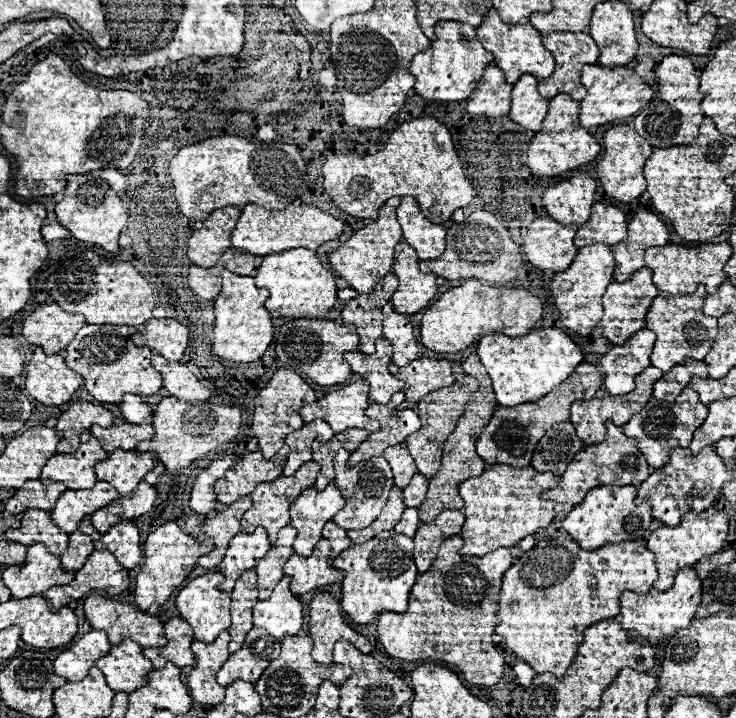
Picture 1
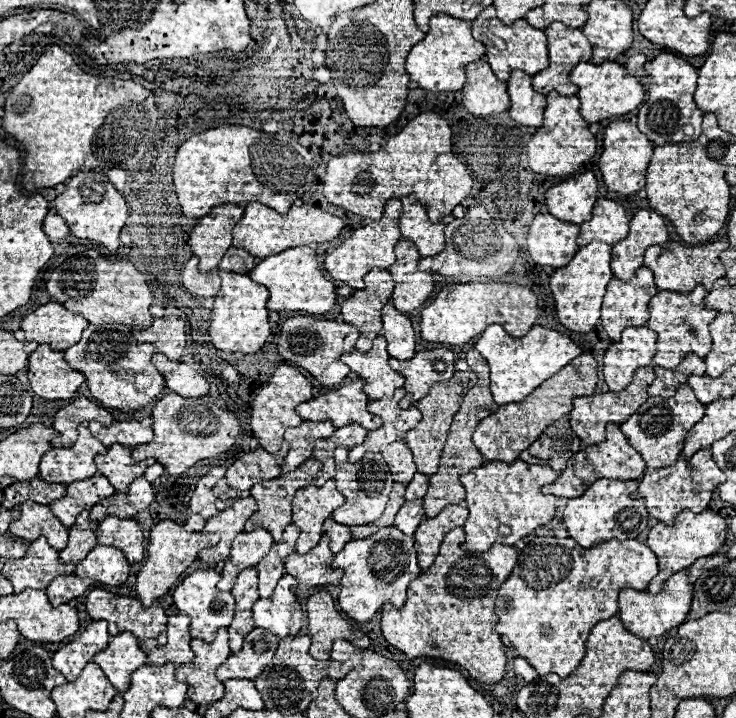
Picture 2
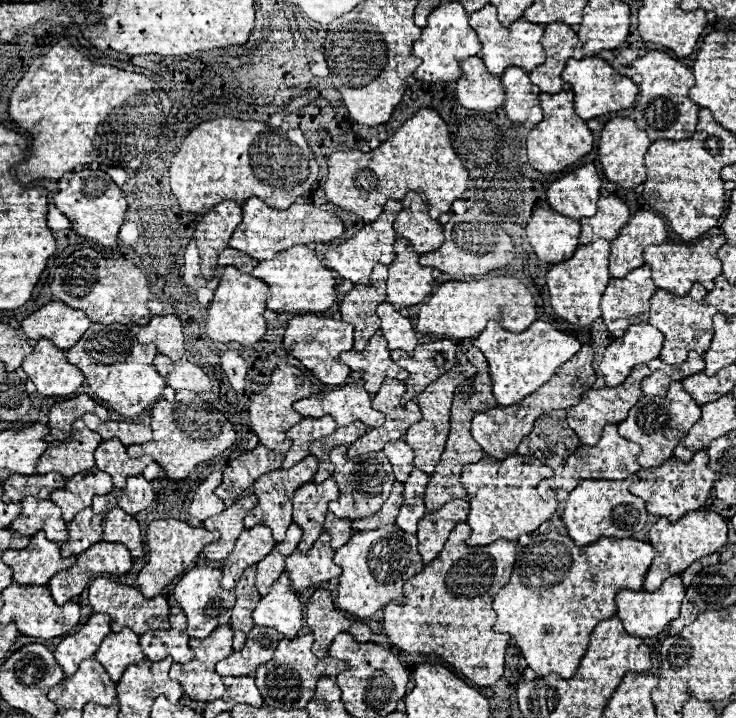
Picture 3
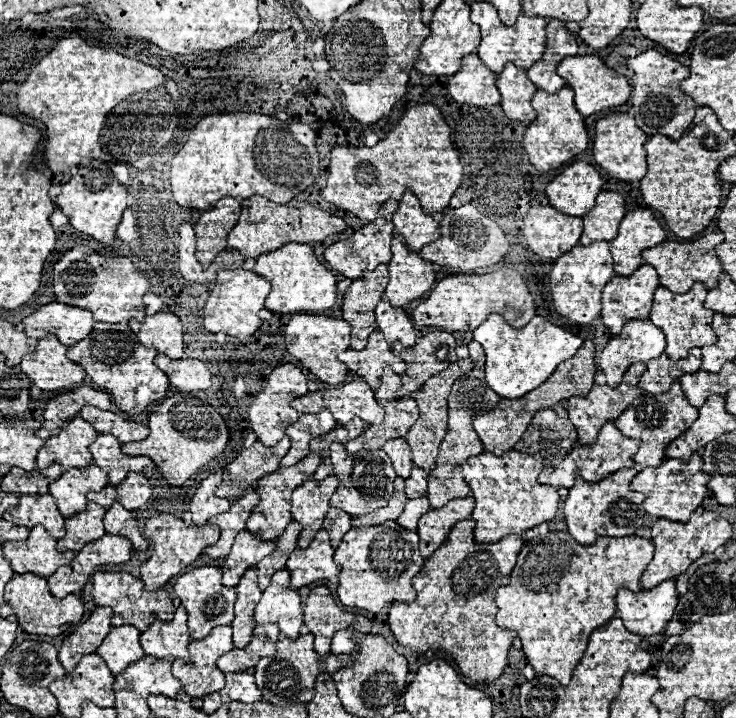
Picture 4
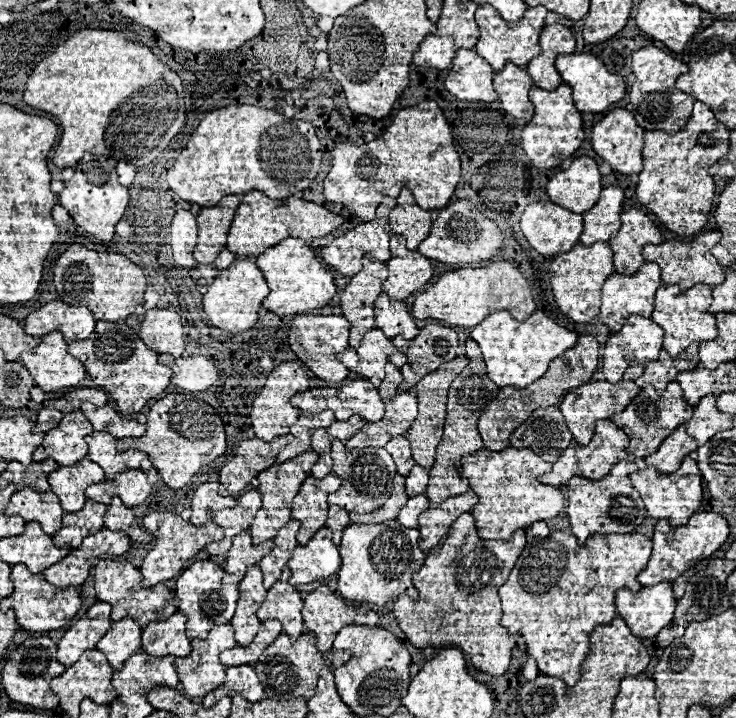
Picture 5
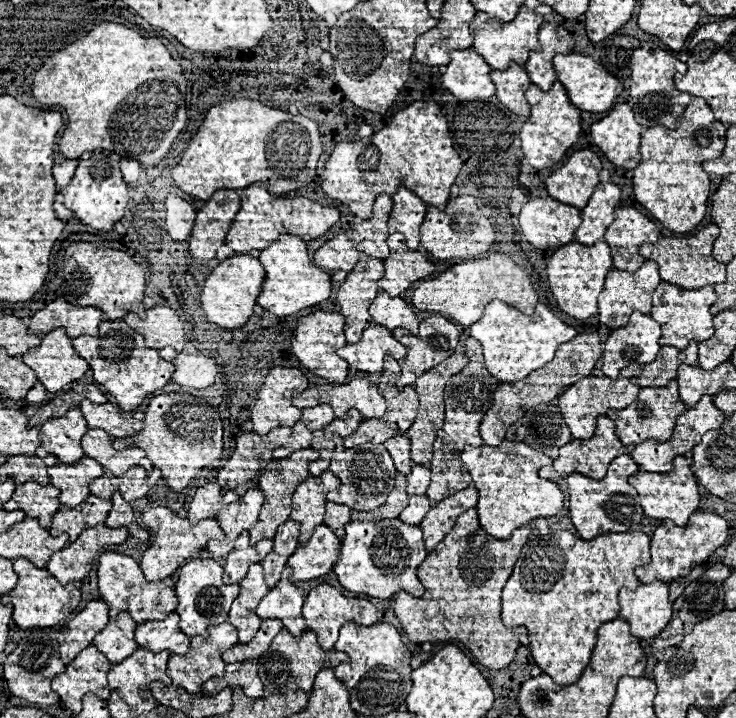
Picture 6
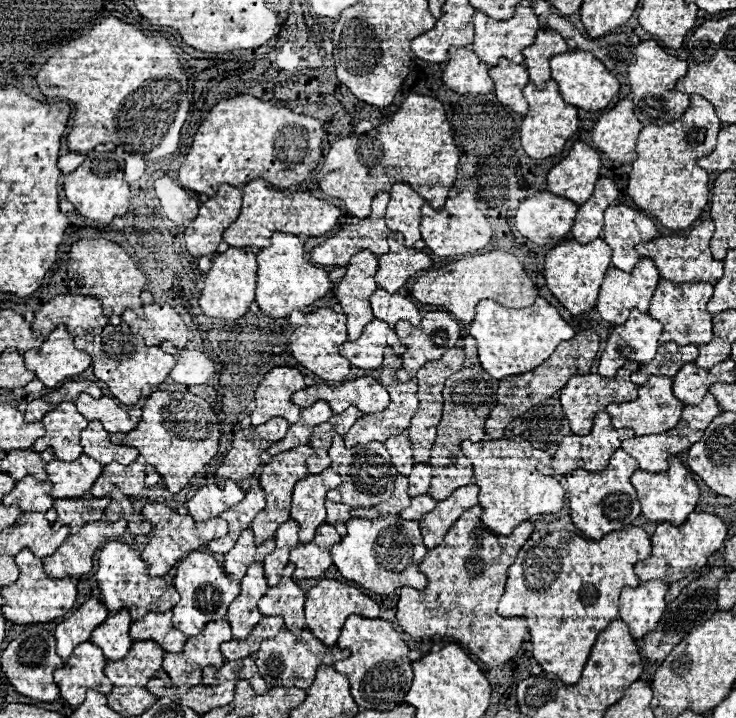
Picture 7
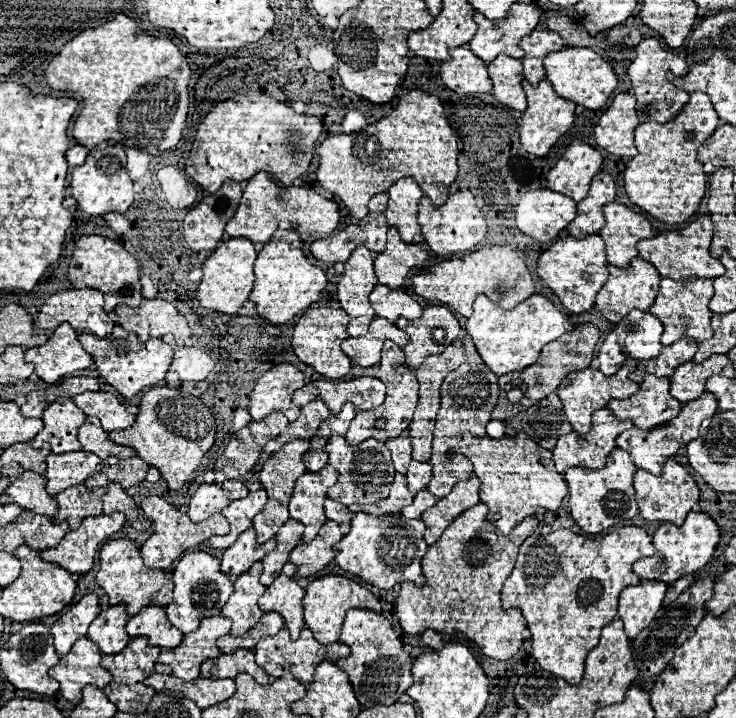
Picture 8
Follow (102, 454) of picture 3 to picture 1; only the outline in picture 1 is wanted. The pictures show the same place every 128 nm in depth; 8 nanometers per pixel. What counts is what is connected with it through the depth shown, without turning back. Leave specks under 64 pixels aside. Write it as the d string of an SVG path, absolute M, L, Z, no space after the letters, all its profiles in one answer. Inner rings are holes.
M118 450L112 452L108 460L96 464L94 470L98 480L110 482L120 496L130 496L156 464L158 460L152 454L140 454L136 450Z

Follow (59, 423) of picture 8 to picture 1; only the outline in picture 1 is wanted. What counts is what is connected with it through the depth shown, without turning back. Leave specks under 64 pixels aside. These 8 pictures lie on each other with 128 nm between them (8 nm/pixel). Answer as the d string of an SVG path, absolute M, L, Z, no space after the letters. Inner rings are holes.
M86 430L80 436L80 448L74 454L54 454L42 468L40 480L44 484L64 482L68 490L90 490L98 482L94 466L106 458L108 452L104 452L100 442Z

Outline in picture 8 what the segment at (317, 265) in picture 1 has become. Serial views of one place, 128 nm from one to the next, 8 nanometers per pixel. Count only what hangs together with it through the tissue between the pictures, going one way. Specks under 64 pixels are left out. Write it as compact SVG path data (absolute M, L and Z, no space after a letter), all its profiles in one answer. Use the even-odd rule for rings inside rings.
M292 230L274 232L270 242L258 252L254 272L256 284L250 294L250 300L256 304L258 314L270 320L272 324L284 324L292 320L298 312L306 310L312 302L316 302L328 284L326 272L308 262L302 252L302 240Z

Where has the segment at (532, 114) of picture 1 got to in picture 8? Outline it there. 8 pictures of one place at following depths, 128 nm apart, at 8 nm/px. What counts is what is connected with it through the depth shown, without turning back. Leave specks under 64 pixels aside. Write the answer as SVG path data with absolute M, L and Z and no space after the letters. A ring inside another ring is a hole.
M506 54L498 56L488 64L488 74L494 82L494 96L500 104L506 104L514 110L526 110L526 96L522 90L522 60L510 58Z

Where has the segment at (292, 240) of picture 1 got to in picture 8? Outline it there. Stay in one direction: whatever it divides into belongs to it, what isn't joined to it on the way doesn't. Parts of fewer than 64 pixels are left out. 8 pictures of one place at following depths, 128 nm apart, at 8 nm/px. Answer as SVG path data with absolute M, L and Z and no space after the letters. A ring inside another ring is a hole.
M258 172L244 186L244 196L236 214L226 224L226 234L230 238L248 238L254 244L266 244L274 230L294 230L302 232L318 232L332 234L340 224L338 204L322 198L310 188L298 186L282 186L268 172Z

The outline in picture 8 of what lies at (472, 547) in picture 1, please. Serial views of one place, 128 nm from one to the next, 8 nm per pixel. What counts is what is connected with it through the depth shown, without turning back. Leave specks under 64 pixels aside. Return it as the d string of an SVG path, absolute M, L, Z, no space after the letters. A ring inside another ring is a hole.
M464 434L460 440L460 448L468 460L474 464L474 474L480 478L480 502L488 506L488 520L502 532L510 534L526 516L534 516L538 508L558 510L562 500L568 494L566 480L558 472L546 470L540 464L542 448L530 440L526 434L518 434L514 438L476 438L472 434Z

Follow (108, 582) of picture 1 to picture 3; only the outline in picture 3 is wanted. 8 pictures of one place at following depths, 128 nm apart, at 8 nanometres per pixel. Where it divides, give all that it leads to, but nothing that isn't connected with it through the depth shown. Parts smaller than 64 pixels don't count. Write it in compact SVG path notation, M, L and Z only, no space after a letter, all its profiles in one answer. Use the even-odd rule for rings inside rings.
M96 542L84 554L78 556L76 566L58 572L48 582L52 598L56 604L66 604L74 596L80 596L82 590L100 574L124 576L132 566L132 556L124 544L114 542Z

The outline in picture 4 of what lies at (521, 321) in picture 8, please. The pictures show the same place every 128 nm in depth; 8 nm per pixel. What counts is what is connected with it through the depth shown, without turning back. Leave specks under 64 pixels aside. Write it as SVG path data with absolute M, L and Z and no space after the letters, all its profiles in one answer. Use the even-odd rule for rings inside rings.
M490 314L488 320L474 330L474 340L482 344L486 352L486 382L500 396L516 400L534 388L538 388L552 372L568 360L582 346L582 338L554 326L542 316L534 316L524 328L512 328L502 316Z

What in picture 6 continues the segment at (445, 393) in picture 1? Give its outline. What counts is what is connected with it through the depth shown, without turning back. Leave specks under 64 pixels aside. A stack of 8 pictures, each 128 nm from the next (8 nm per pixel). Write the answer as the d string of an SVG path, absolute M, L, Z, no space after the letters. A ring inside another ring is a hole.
M456 352L452 354L450 358L446 358L442 364L434 366L432 370L428 370L426 374L422 374L416 382L414 382L414 388L418 392L418 398L420 398L420 408L418 408L418 416L414 420L414 424L410 426L410 430L406 432L406 436L410 438L412 442L412 460L416 464L422 464L422 466L428 466L432 462L432 444L436 440L436 434L438 430L442 428L444 424L444 388L448 384L448 380L458 374L464 366L468 364L468 358L464 352Z

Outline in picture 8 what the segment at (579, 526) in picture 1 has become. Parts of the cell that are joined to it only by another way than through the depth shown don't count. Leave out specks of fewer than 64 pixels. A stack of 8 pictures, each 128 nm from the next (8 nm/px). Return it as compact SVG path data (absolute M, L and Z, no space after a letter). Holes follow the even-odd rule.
M614 448L612 454L608 456L606 466L600 470L588 470L578 466L566 470L564 478L570 492L568 494L570 514L584 532L598 534L638 514L638 504L634 500L634 486L632 486L632 478L636 470L638 470L636 464L632 464L628 452L624 452L622 448Z

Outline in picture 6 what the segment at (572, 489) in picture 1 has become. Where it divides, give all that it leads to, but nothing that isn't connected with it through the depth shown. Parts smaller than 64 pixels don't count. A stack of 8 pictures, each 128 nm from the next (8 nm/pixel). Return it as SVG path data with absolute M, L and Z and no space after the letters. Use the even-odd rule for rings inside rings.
M598 416L594 436L590 440L572 440L562 446L552 470L558 474L558 478L566 478L574 472L588 478L604 478L608 464L616 456L630 452L632 448L622 446L620 438L616 436L614 422L608 416Z

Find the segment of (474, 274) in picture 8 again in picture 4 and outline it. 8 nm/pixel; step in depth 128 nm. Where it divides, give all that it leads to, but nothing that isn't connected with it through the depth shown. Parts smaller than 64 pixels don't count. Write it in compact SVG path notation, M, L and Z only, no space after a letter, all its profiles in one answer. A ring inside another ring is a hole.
M500 268L492 274L458 274L448 276L436 284L430 296L414 310L416 326L432 326L446 332L474 332L490 314L500 314L514 328L522 328L536 314L534 300L524 278L512 268Z

